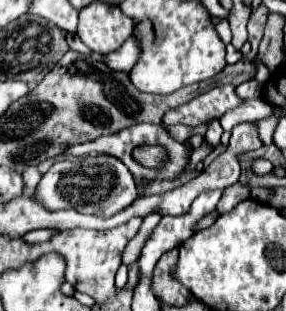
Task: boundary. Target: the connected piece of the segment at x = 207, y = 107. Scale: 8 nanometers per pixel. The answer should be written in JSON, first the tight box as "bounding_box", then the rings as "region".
{"bounding_box":[164,84,242,126],"region":[[[222,84],[212,88],[210,92],[204,92],[190,100],[184,106],[178,106],[164,114],[164,124],[186,124],[186,126],[198,126],[206,124],[212,118],[220,118],[224,112],[234,110],[242,104],[242,98],[236,94],[234,84]]]}

